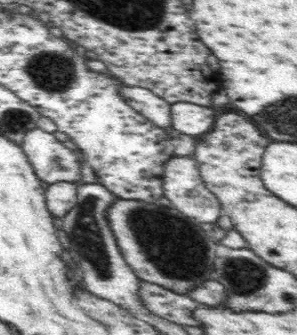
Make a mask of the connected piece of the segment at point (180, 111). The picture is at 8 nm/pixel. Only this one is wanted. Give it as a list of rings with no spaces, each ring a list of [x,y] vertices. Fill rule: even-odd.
[[[190,102],[171,104],[172,127],[175,135],[185,134],[191,137],[210,133],[215,124],[217,111]]]

